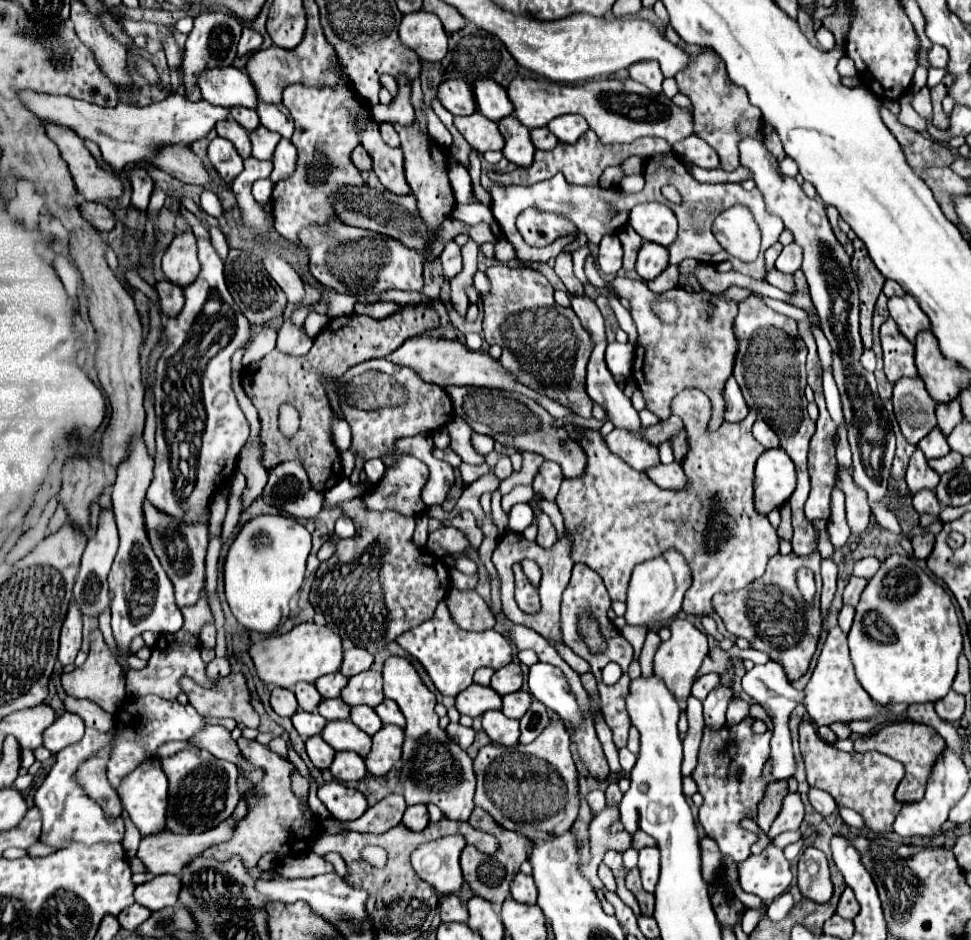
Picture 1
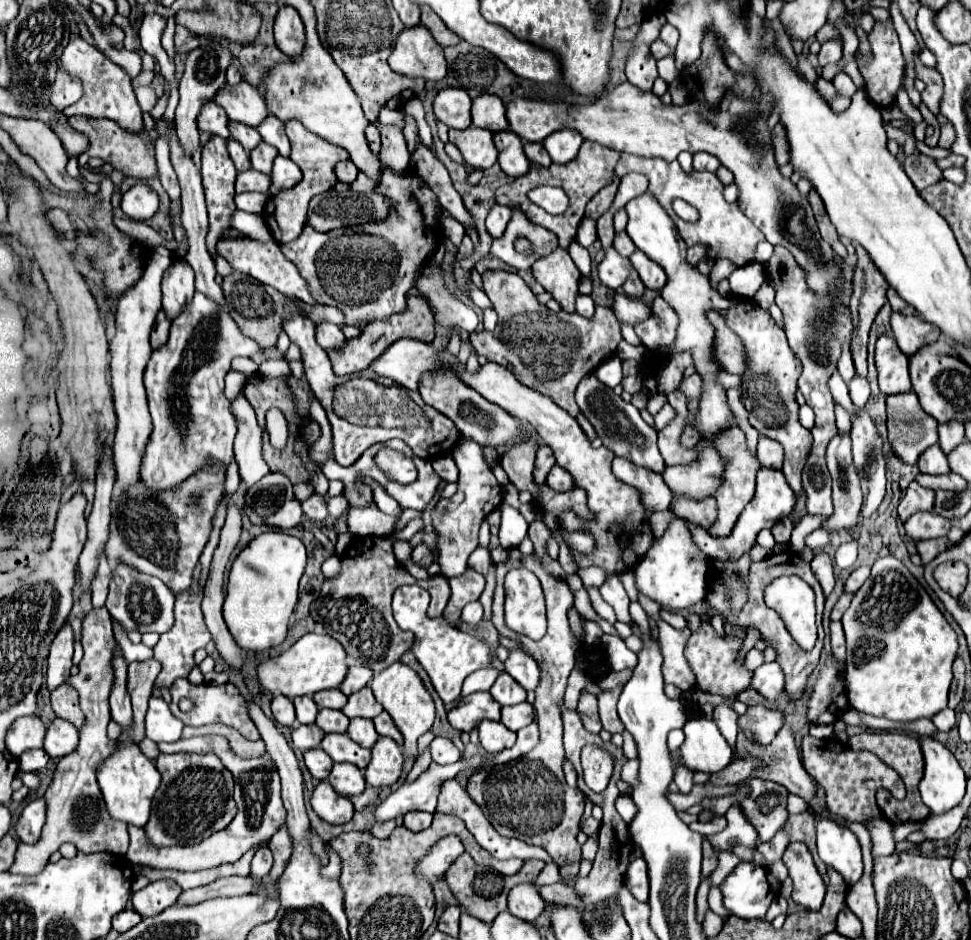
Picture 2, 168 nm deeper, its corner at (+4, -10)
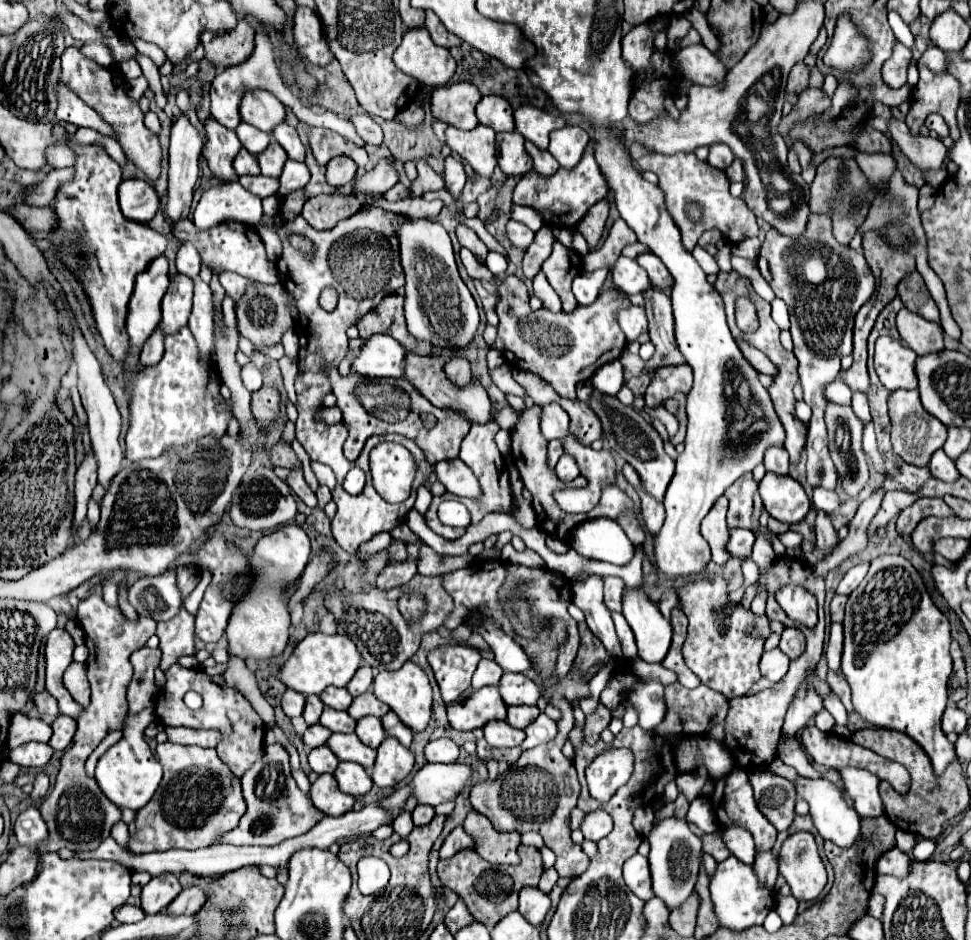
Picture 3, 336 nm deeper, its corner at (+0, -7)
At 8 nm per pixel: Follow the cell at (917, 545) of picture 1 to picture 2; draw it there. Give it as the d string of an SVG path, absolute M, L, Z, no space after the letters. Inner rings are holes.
M947 537L929 539L929 541L917 543L917 551L919 551L919 555L921 555L921 559L923 559L925 565L927 565L929 561L933 561L939 553L943 553L943 551L947 551L947 549L951 549L951 547L953 547L953 543L951 543Z

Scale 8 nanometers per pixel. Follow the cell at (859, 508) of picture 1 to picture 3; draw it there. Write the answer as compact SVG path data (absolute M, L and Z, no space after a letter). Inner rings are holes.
M833 402L825 410L825 422L827 422L827 430L829 430L829 452L831 452L833 464L839 472L841 488L845 490L845 494L857 496L865 488L865 484L869 482L869 466L867 466L865 452L861 448L863 424L861 424L861 420L857 420L851 406L839 406Z

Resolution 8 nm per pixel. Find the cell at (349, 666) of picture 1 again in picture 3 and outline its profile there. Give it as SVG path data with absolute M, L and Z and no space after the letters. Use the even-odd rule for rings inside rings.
M363 664L361 668L357 668L355 676L353 676L353 678L351 678L351 682L347 684L347 690L349 690L349 694L351 694L351 696L359 696L359 694L363 694L365 690L369 690L371 682L373 682L371 666Z

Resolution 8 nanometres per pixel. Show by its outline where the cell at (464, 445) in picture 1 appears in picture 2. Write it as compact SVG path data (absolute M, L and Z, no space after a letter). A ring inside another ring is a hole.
M473 439L463 441L455 451L453 459L459 471L467 471L467 475L459 477L459 489L453 497L440 499L439 503L431 509L433 531L437 535L437 563L445 577L457 577L467 571L467 559L477 549L477 533L483 519L495 511L503 501L503 487L493 477L491 467L483 457L483 447Z

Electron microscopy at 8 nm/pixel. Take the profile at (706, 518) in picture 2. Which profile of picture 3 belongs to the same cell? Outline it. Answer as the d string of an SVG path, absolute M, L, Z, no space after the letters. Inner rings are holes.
M721 496L715 506L711 508L711 512L703 518L701 522L701 534L703 538L709 542L711 546L711 554L713 554L713 562L723 566L731 556L725 550L725 544L729 540L729 528L725 524L725 512L727 512L727 498Z

